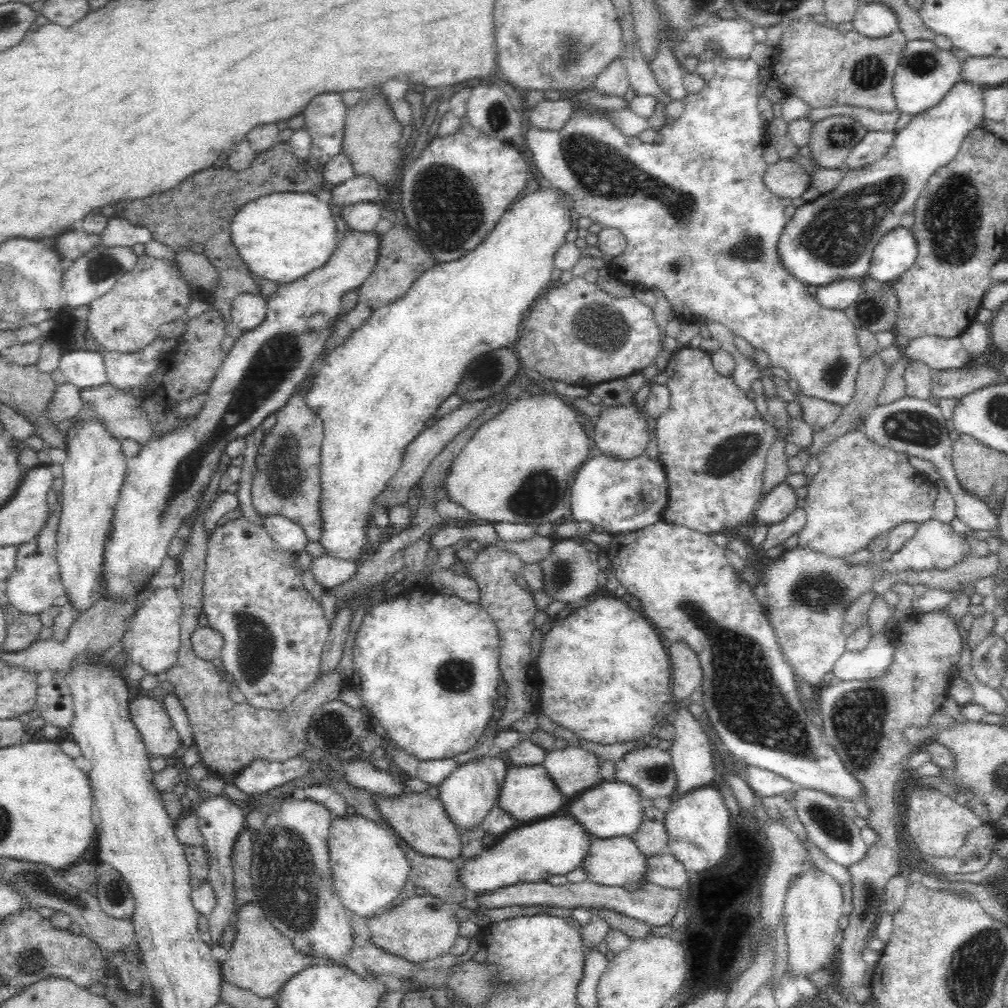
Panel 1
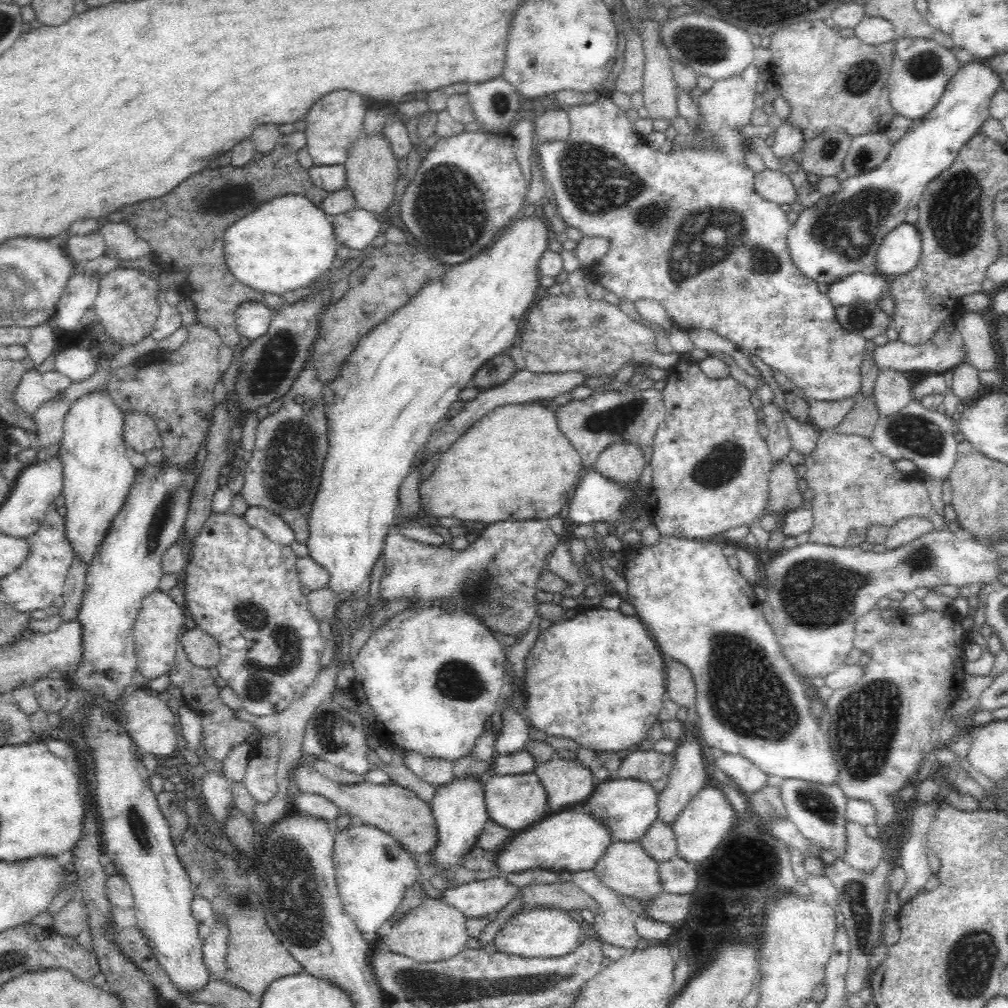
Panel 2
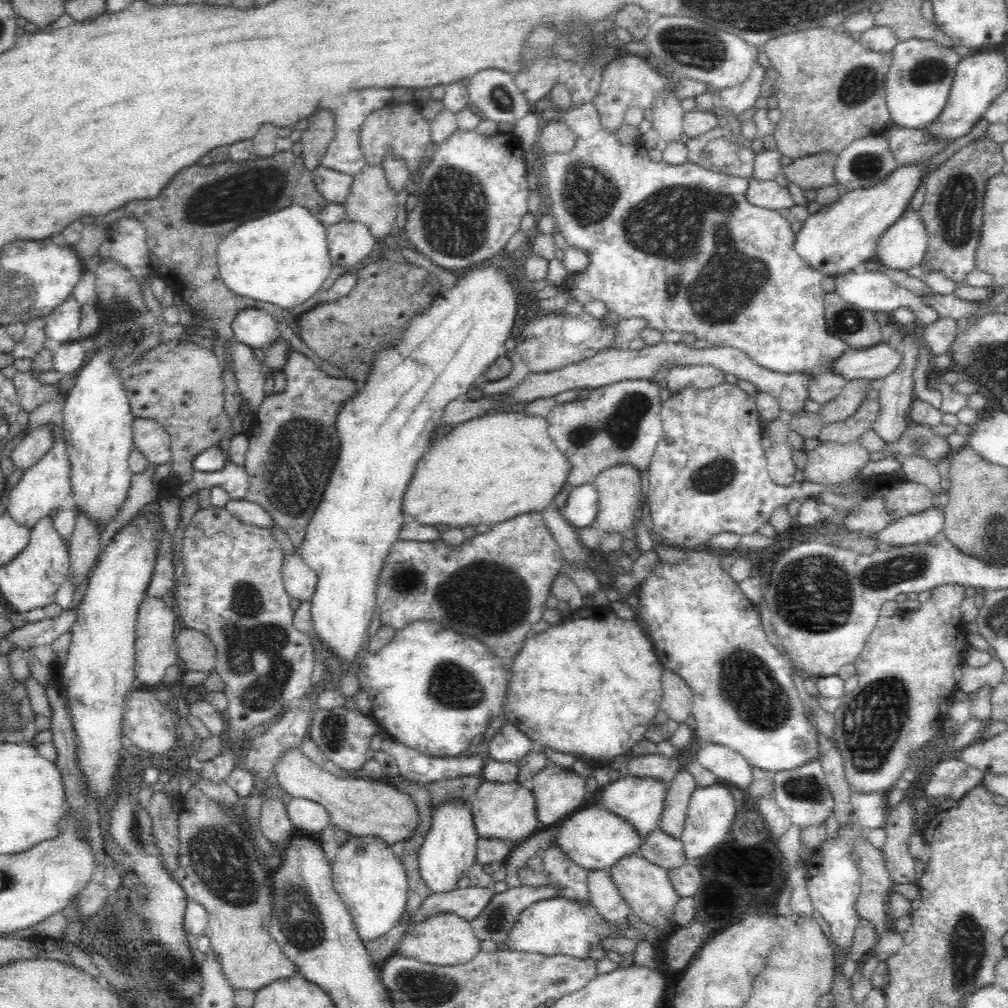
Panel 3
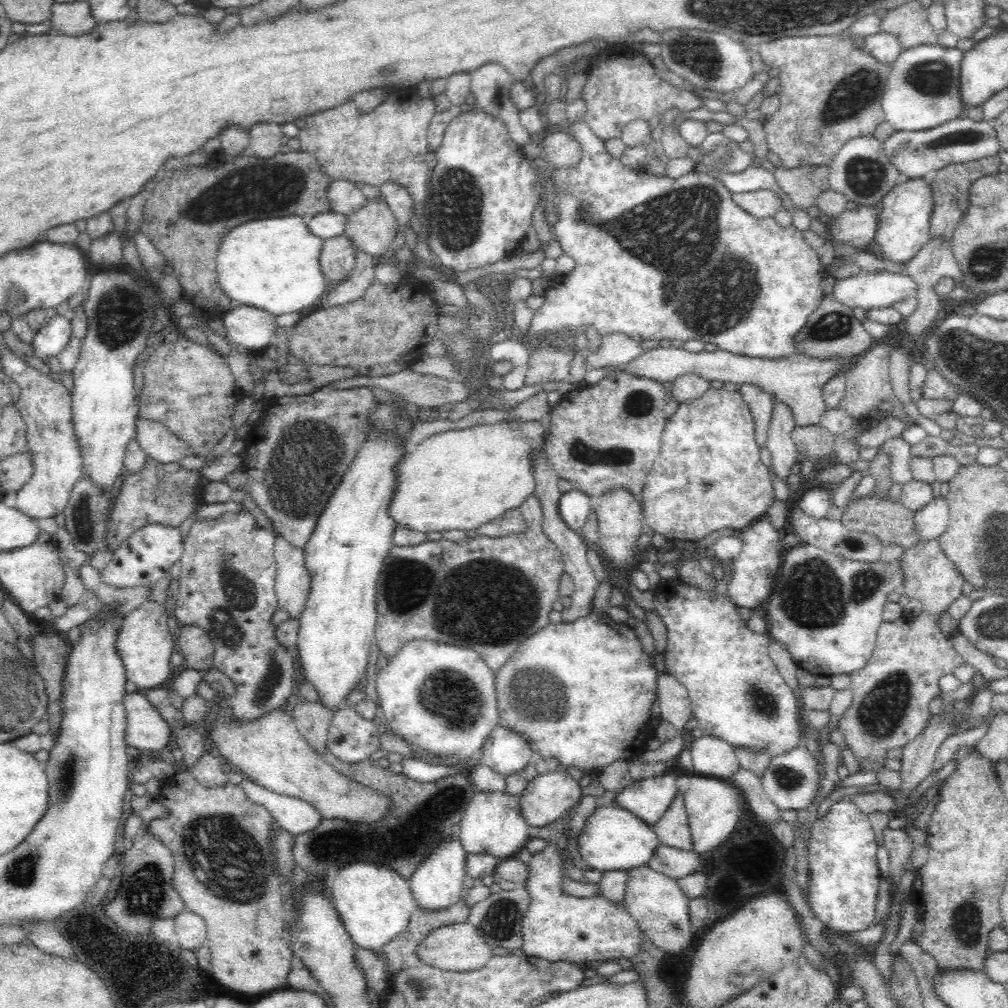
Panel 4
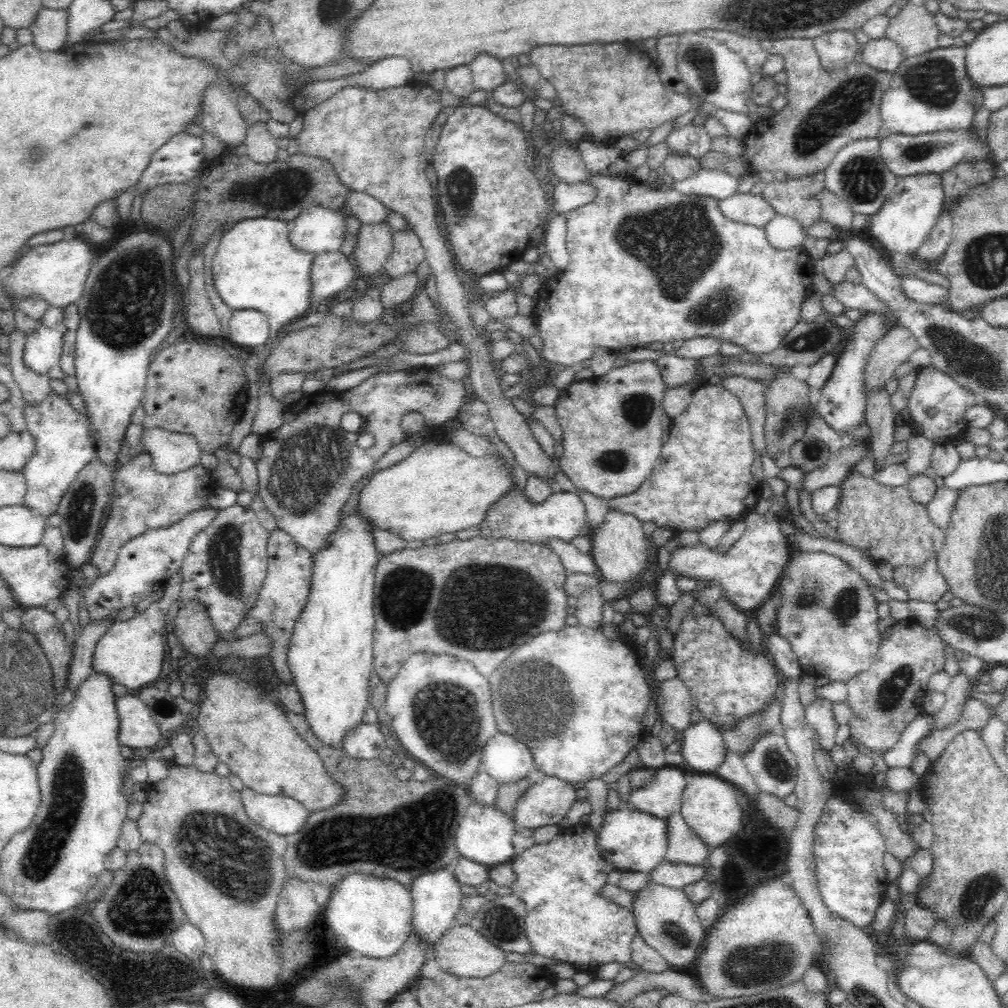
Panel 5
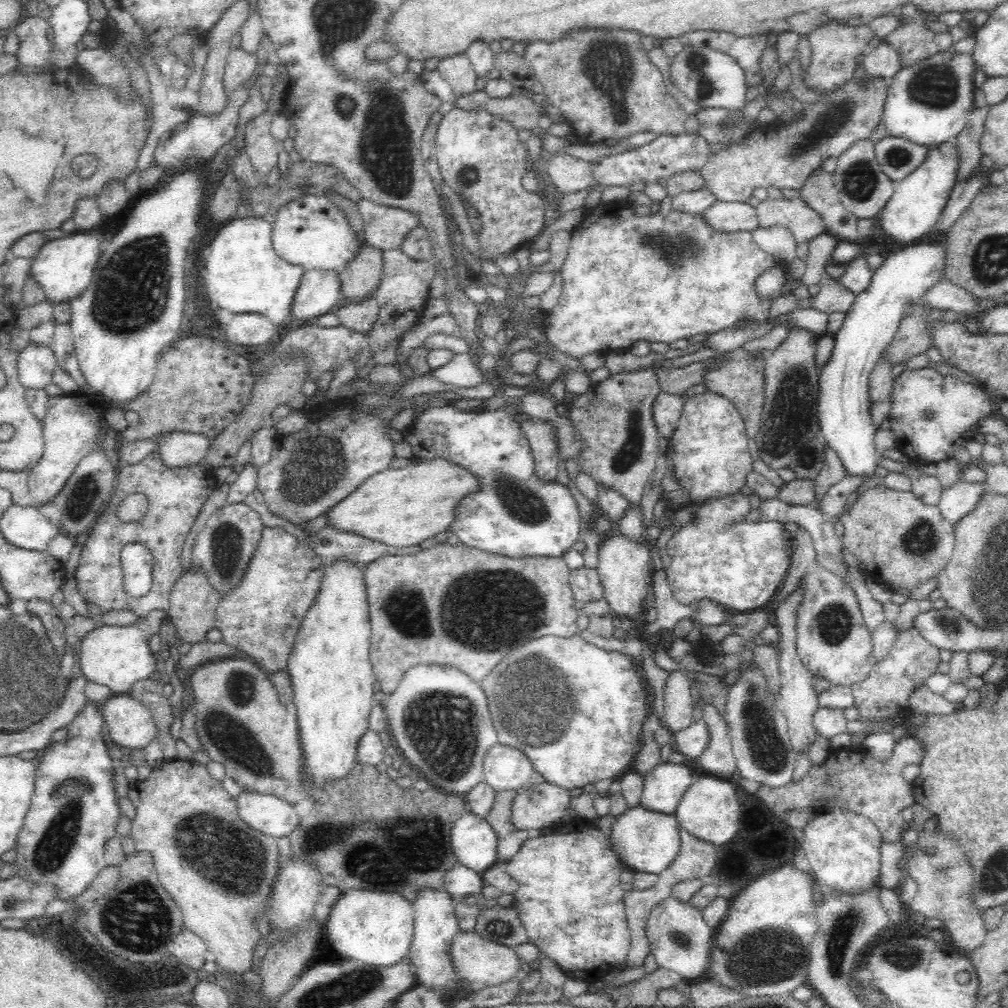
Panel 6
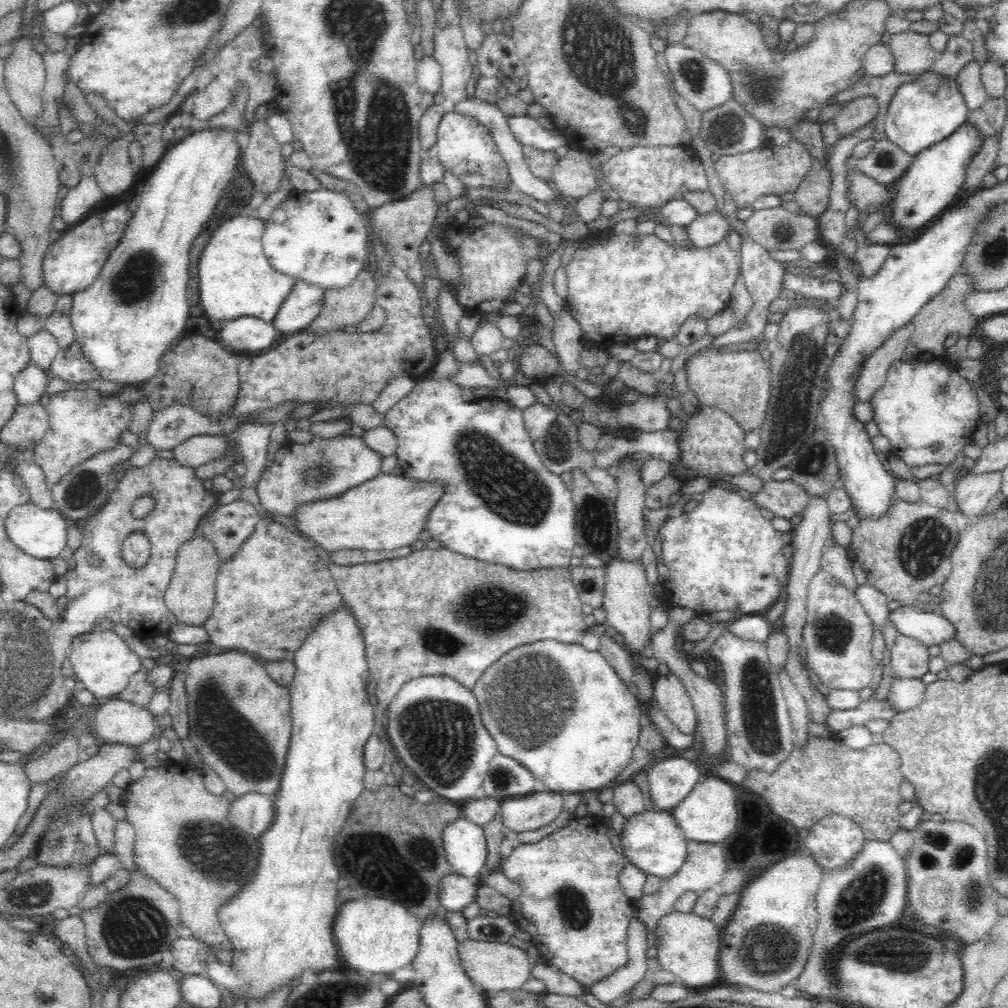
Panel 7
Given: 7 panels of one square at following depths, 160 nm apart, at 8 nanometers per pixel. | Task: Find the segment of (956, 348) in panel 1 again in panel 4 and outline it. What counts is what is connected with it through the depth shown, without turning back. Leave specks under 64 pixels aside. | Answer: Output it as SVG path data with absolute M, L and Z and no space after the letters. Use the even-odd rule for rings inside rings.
M658 347L644 351L637 359L620 366L630 374L646 376L661 382L674 382L676 377L683 374L696 374L706 380L719 380L720 382L732 382L735 385L750 383L767 391L773 399L788 405L792 415L796 419L796 425L800 428L806 426L822 426L821 420L827 410L822 399L822 387L832 376L836 376L840 370L852 368L854 358L814 359L804 357L796 352L790 356L780 358L758 358L737 355L726 350L708 352L688 352L683 348Z

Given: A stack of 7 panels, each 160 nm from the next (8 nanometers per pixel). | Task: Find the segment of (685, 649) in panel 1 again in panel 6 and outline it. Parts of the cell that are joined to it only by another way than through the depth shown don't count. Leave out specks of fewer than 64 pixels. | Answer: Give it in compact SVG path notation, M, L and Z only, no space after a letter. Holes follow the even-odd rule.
M683 669L670 671L664 684L662 723L673 732L687 729L693 723L694 705L690 693L691 678L689 676Z

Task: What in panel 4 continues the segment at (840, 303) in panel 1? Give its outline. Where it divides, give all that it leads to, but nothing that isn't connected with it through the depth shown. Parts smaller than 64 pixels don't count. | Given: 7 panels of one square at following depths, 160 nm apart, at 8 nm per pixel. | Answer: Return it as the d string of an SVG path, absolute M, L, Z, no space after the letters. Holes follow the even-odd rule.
M875 271L836 279L832 294L849 307L886 308L898 300L916 297L917 284L907 273Z

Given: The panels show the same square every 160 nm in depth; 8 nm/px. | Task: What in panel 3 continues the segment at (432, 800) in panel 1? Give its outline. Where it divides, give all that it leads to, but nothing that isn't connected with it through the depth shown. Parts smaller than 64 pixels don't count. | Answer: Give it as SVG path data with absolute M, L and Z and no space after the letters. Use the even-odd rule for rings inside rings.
M300 746L296 748L286 748L280 758L274 762L272 768L276 783L283 788L286 794L291 798L308 799L322 805L328 815L330 815L330 822L344 832L352 834L352 836L378 836L388 844L394 842L402 842L408 840L414 834L414 830L418 826L418 810L416 803L408 793L403 793L398 788L390 787L384 782L370 781L368 778L354 778L350 776L336 776L327 770L320 768L314 764L303 752Z

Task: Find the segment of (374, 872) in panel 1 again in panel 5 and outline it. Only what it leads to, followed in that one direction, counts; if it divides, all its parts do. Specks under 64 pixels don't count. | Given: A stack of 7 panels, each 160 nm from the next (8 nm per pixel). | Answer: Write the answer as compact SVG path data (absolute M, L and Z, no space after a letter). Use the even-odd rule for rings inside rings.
M350 874L334 886L324 908L324 924L345 941L346 953L383 959L398 953L413 933L413 908L409 890L400 882L366 874Z

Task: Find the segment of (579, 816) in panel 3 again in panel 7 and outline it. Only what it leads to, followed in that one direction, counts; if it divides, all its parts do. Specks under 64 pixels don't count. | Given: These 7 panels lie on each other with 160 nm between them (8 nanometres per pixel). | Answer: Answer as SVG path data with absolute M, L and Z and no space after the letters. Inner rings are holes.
M648 808L627 818L620 837L624 856L646 875L658 876L664 880L676 876L678 870L684 866L688 854L688 840L683 830L676 824L671 811Z

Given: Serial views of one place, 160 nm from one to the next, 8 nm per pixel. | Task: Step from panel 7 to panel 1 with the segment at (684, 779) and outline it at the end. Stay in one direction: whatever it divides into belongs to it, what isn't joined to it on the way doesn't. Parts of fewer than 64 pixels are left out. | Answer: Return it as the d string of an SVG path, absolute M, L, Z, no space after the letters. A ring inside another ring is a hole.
M601 780L572 798L570 804L566 804L568 808L564 812L572 818L577 818L577 821L594 838L632 836L643 821L645 808L641 805L641 799L638 789L627 782Z

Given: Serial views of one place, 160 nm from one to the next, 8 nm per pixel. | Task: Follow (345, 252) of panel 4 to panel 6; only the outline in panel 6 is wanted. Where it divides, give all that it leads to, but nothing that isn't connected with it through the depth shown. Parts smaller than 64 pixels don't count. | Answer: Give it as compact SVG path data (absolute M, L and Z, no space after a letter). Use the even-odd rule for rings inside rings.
M310 269L303 274L290 304L292 324L313 323L317 317L332 312L340 299L338 272Z

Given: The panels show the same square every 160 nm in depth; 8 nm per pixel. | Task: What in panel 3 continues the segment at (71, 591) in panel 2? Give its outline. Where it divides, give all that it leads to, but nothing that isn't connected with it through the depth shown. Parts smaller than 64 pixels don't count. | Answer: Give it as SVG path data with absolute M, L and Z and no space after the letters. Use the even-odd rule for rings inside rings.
M74 508L75 528L72 534L69 550L71 555L71 567L69 568L69 576L73 580L73 584L80 584L88 570L94 566L96 556L100 552L101 544L101 528L98 528L96 521L92 521L89 514Z

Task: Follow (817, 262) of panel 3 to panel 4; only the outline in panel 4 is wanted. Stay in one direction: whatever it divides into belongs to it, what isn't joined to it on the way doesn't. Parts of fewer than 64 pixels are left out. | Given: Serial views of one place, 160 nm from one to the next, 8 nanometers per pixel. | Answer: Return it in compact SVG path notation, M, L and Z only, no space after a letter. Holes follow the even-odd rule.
M880 203L872 206L859 206L857 210L846 209L842 214L830 218L830 236L838 244L852 244L856 250L866 248L878 226Z

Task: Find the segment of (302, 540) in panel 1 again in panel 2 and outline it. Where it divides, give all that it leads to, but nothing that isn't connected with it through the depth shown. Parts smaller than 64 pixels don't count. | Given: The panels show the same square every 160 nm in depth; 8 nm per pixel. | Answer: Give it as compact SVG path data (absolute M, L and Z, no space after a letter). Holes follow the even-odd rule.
M249 506L242 514L246 523L260 530L268 539L278 544L288 545L295 542L295 537L290 526L284 522L281 516L262 506Z

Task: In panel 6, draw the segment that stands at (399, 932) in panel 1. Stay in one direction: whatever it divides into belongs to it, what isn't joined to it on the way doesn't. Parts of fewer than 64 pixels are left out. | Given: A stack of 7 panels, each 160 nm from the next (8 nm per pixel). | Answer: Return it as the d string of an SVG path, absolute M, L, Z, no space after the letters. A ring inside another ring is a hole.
M459 931L456 934L456 938L452 940L450 956L457 976L468 986L498 986L518 977L518 974L523 974L515 948L486 940L473 932Z

